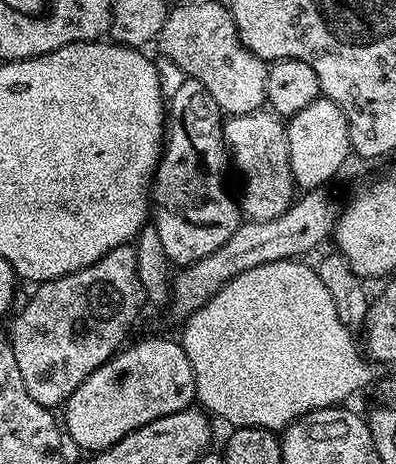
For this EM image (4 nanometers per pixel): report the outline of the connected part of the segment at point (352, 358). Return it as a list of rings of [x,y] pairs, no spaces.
[[[293,259],[291,261],[262,263],[258,267],[250,267],[250,271],[242,271],[234,279],[230,279],[201,309],[194,310],[183,322],[182,344],[190,359],[190,367],[194,371],[196,401],[213,418],[221,417],[222,420],[229,421],[229,426],[232,427],[254,427],[257,425],[259,429],[283,431],[293,421],[301,420],[313,409],[331,409],[347,402],[344,400],[351,393],[356,393],[371,383],[372,373],[368,370],[369,362],[362,356],[357,342],[356,345],[352,342],[353,330],[348,329],[342,323],[342,319],[338,319],[338,307],[334,307],[334,299],[330,299],[330,291],[326,291],[326,283],[322,283],[322,279],[316,274],[316,270],[311,264],[308,266],[303,265],[304,263],[303,260]]]

